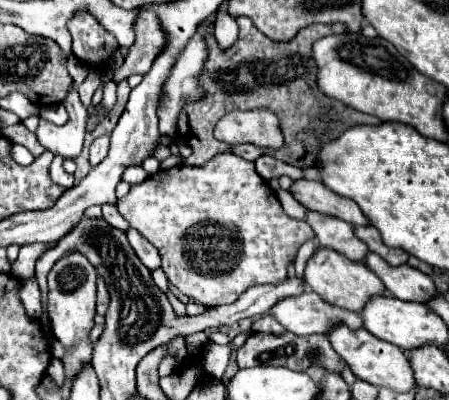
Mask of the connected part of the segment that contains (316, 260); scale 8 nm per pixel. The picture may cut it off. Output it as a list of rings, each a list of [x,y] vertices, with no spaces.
[[[319,248],[307,262],[305,268],[305,282],[307,286],[317,292],[325,302],[335,304],[339,308],[351,310],[351,312],[361,312],[369,298],[373,296],[383,296],[385,286],[383,282],[361,262],[351,262],[341,254],[335,254],[335,250],[329,248]]]

